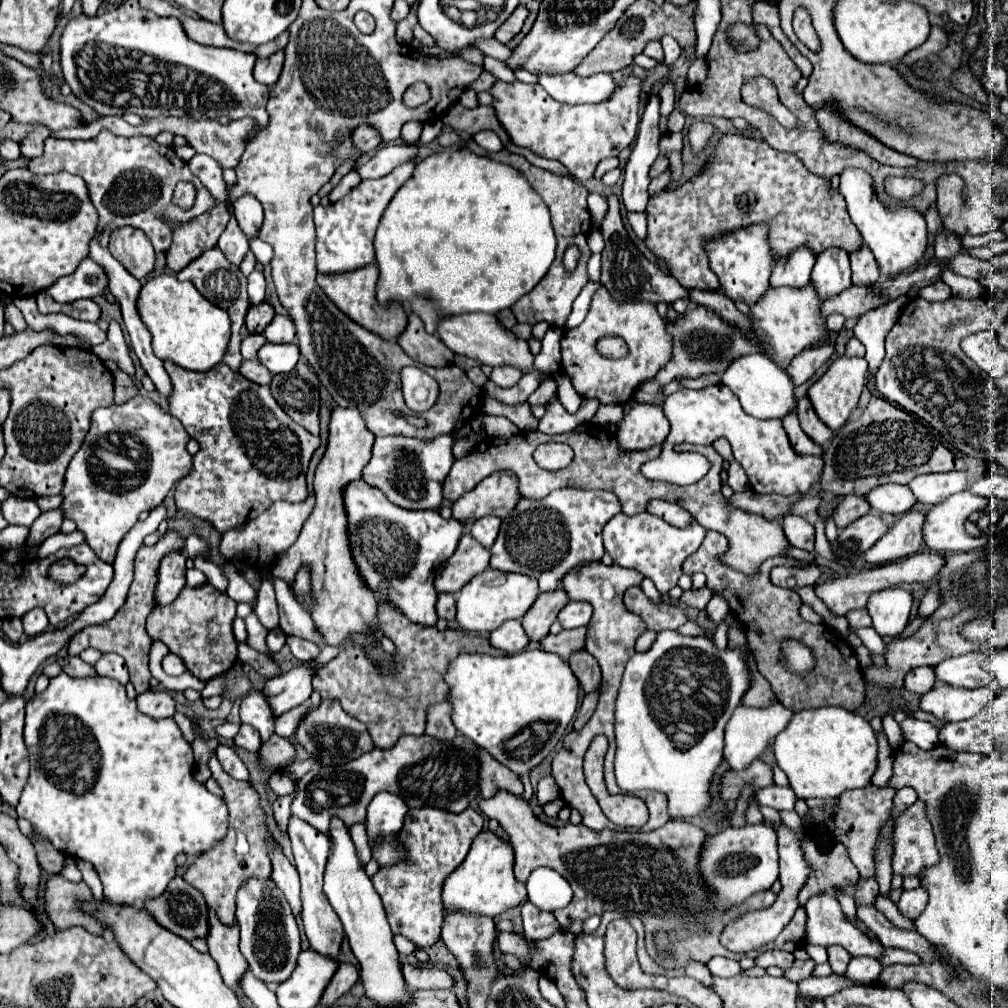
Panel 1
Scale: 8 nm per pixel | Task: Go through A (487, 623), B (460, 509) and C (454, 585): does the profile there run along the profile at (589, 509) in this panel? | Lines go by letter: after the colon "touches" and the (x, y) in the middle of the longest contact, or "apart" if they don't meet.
A: touches (518, 573)
B: touches (512, 508)
C: touches (490, 557)

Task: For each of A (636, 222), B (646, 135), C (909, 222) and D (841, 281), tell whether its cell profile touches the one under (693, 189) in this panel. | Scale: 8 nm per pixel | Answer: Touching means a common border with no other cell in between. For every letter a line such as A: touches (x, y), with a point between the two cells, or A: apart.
A: touches (646, 225)
B: touches (646, 204)
C: touches (850, 216)
D: touches (834, 247)

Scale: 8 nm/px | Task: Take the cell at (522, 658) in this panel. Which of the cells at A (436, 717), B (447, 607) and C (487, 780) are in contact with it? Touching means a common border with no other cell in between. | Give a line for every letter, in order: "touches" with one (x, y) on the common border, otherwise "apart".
A: touches (450, 718)
B: apart
C: touches (502, 764)

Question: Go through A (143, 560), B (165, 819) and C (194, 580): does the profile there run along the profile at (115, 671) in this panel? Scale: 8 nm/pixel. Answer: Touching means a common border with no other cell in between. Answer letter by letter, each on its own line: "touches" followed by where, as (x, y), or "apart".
A: touches (124, 661)
B: touches (111, 677)
C: apart

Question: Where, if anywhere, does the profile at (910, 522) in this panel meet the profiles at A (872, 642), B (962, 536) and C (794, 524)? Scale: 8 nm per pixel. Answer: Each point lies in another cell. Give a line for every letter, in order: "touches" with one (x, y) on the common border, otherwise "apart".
A: apart
B: touches (923, 531)
C: apart

